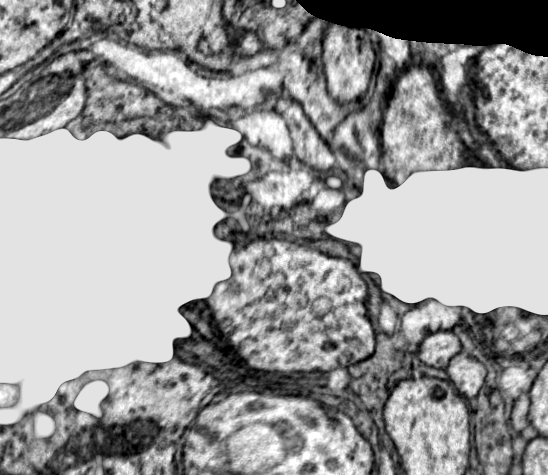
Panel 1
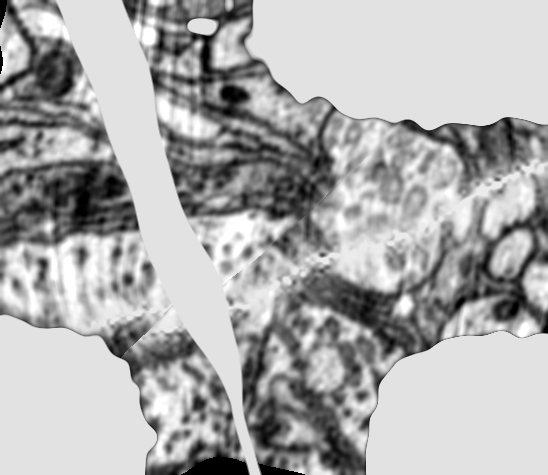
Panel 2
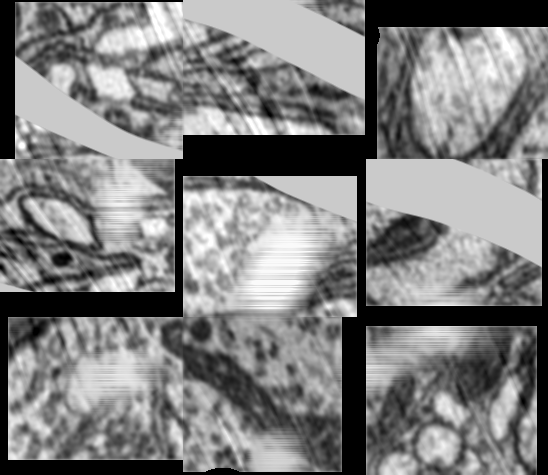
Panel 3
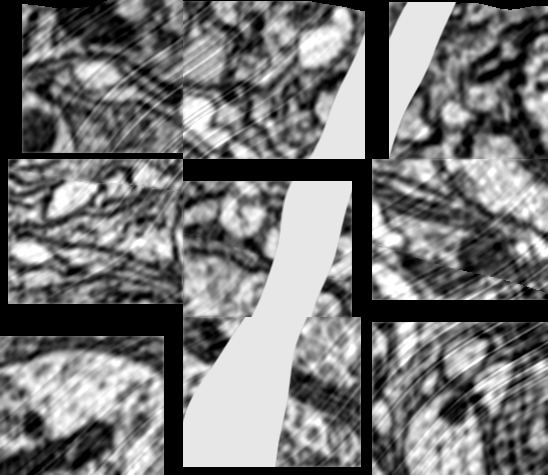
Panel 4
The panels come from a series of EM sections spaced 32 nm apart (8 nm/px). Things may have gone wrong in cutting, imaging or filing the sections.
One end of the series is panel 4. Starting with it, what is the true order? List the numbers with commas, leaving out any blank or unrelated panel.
4, 3, 2, 1

